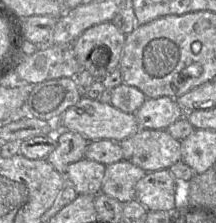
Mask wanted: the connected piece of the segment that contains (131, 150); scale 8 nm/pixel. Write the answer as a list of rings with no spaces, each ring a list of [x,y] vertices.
[[[139,129],[118,142],[126,160],[146,173],[171,166],[182,160],[181,143],[166,130]]]

